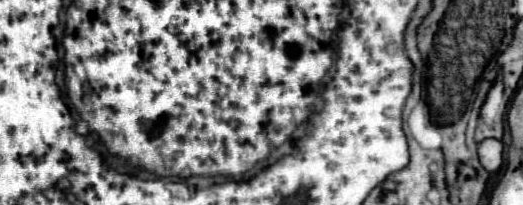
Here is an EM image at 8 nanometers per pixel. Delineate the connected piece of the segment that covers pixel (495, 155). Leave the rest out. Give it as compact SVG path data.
M487 138L479 144L479 160L487 172L499 170L503 162L503 144L495 138Z

